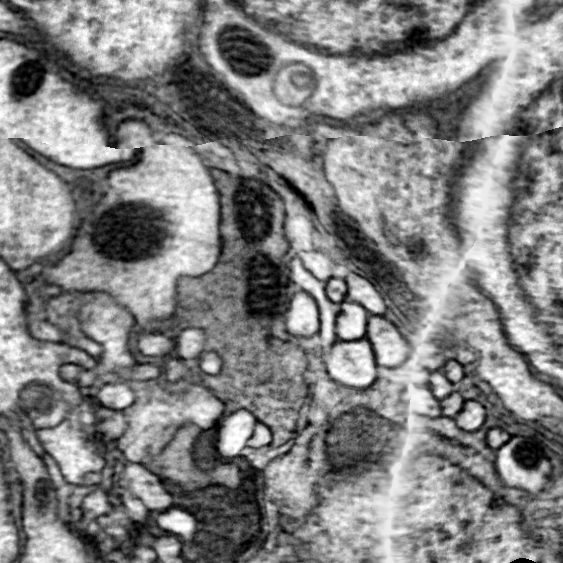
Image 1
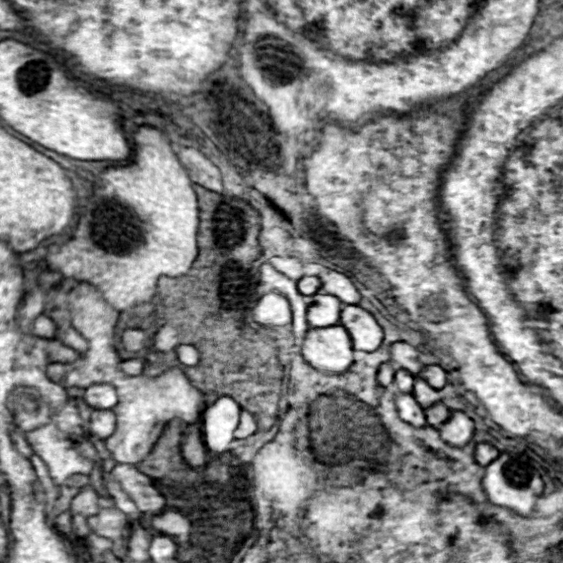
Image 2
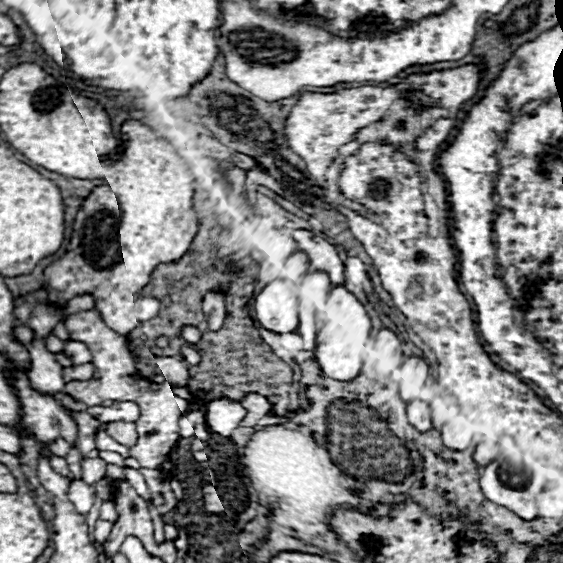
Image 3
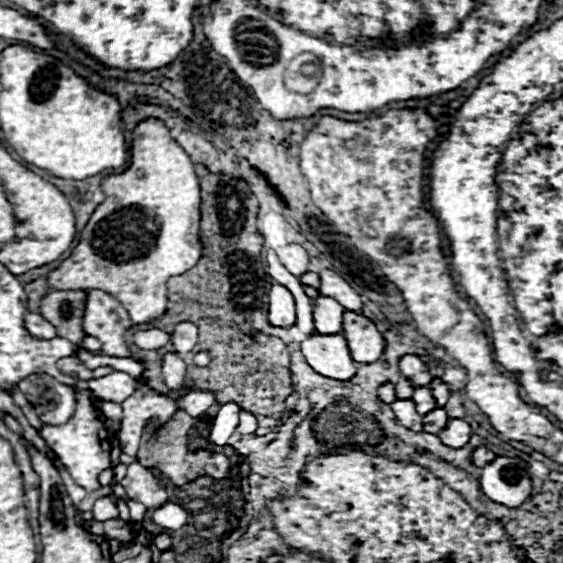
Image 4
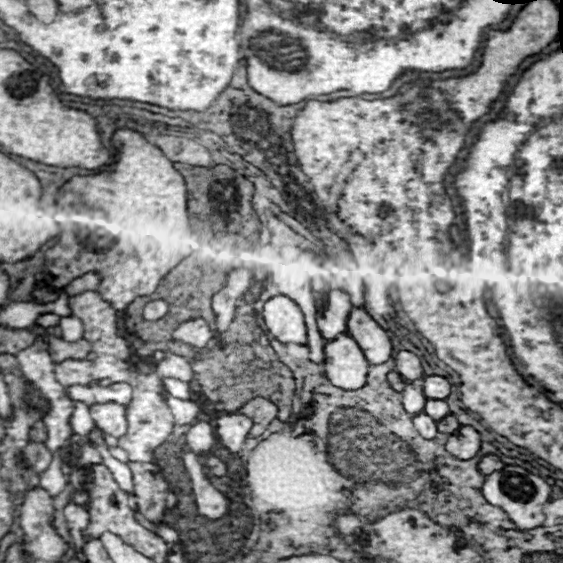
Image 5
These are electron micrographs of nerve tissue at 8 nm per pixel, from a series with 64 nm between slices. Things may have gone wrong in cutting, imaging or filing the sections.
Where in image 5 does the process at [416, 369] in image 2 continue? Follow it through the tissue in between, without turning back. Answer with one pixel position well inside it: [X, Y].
[409, 367]

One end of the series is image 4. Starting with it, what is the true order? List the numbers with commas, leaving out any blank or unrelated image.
4, 1, 2, 3, 5

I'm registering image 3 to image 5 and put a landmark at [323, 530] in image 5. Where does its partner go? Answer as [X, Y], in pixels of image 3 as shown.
[330, 531]

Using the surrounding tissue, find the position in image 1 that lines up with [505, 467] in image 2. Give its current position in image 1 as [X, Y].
[515, 451]

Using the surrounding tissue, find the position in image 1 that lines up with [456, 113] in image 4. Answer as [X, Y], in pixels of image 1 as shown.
[451, 126]

